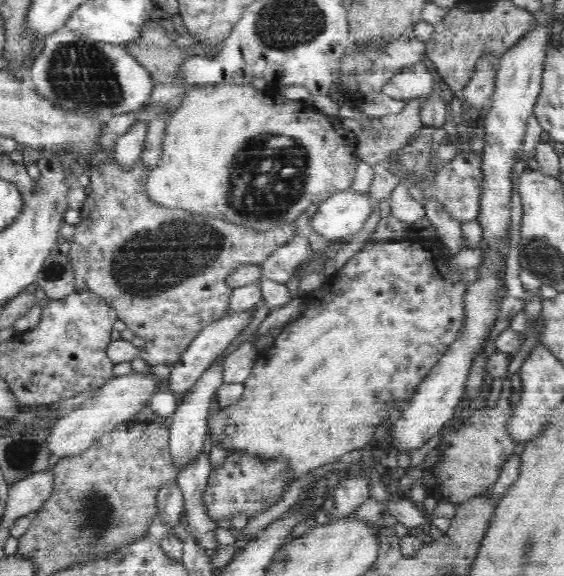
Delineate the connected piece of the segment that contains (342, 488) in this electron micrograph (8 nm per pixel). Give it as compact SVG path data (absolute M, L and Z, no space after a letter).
M349 475L337 483L332 494L338 517L345 518L370 499L369 480L367 476Z

